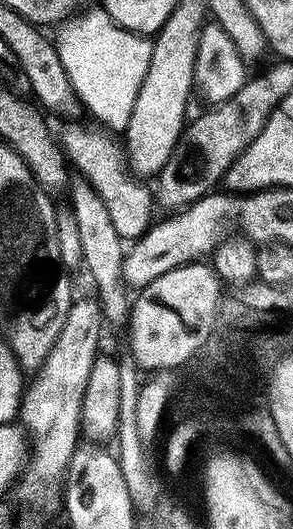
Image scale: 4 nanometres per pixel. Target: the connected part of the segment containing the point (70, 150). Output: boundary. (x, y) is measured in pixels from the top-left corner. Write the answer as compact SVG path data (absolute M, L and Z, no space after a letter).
M70 120L63 123L62 130L59 129L58 141L69 163L92 184L93 190L97 192L100 198L105 202L105 207L108 208L108 214L112 219L112 226L116 229L116 234L124 242L134 242L142 237L143 234L150 229L154 216L154 201L153 191L141 181L134 179L133 173L129 170L126 160L125 147L121 141L113 133L108 130L89 124L86 126L80 124L76 120Z

